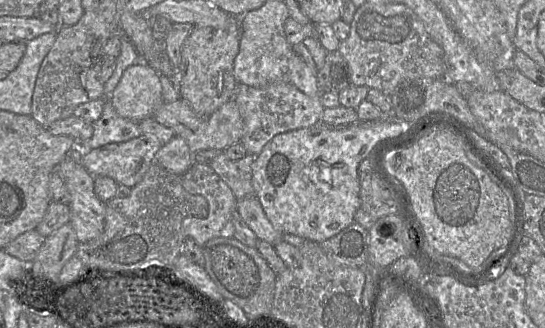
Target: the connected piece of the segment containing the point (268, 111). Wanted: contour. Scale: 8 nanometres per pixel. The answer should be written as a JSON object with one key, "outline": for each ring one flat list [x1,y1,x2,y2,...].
{"outline":[[276,81,265,88,237,84,233,99,244,123,244,135,240,142,248,154,255,156,274,136,320,123,325,109,319,97,309,97,288,81]]}

